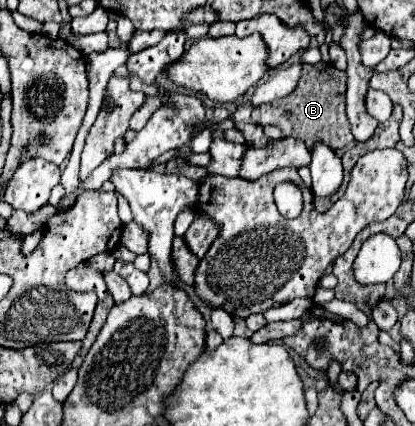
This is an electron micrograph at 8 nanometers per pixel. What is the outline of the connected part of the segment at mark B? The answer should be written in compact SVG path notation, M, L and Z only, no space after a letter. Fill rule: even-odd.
M323 61L315 65L305 63L295 93L279 101L255 107L251 113L251 121L253 123L281 123L281 131L285 137L289 135L297 137L307 147L311 147L315 141L325 141L327 145L331 145L331 149L337 151L355 141L351 135L347 113L345 113L345 91L347 91L345 71L339 71L331 63L323 63ZM287 111L291 111L293 115L287 117L285 115Z

